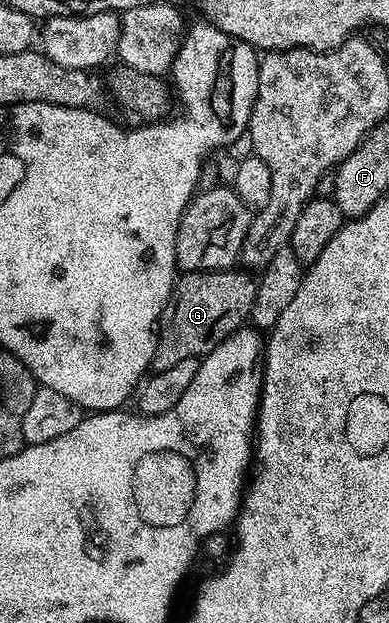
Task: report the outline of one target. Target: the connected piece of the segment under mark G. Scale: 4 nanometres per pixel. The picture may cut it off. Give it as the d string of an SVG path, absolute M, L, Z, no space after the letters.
M239 267L184 272L176 280L171 300L157 326L151 369L160 373L173 367L173 363L181 363L181 359L202 358L216 349L230 333L244 328L255 302L256 284L256 278Z

